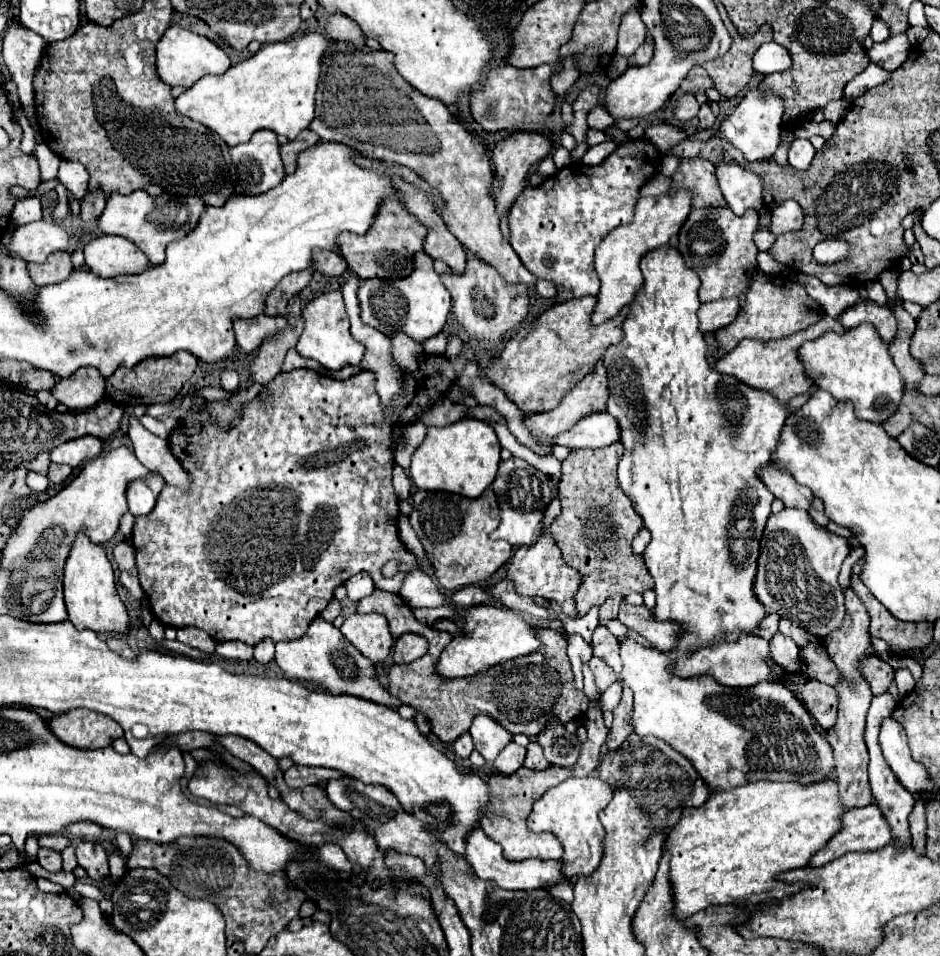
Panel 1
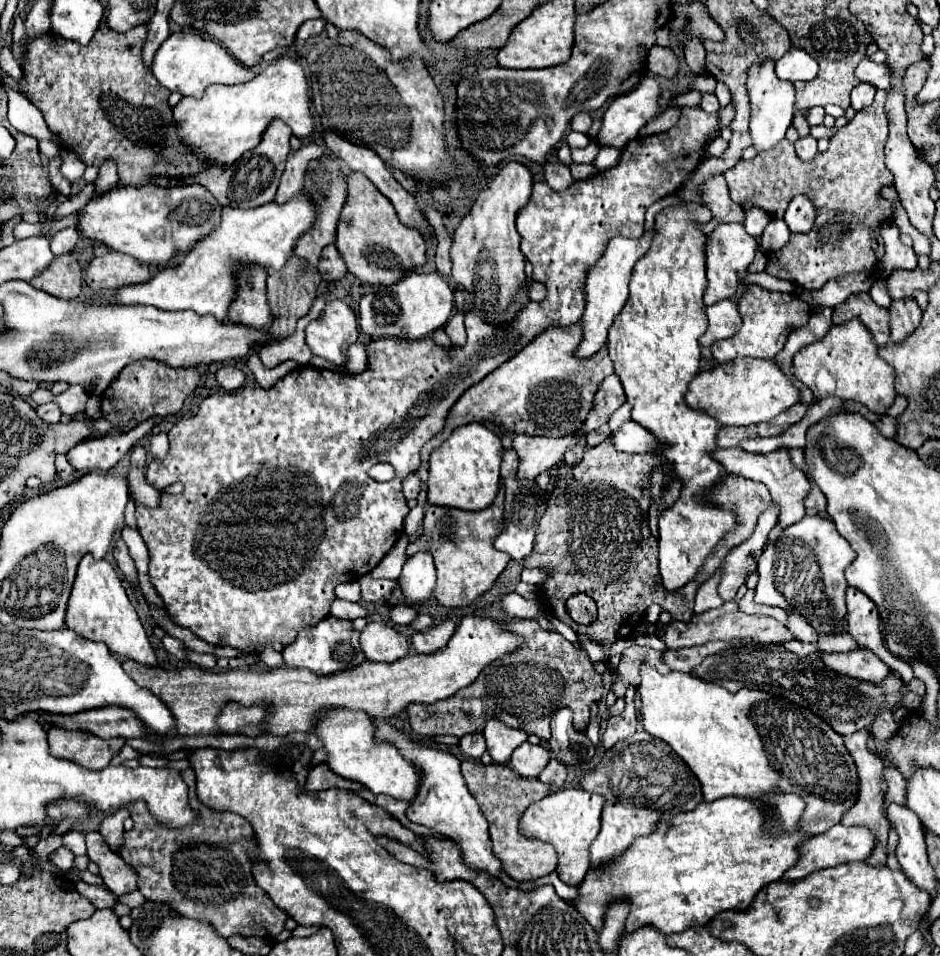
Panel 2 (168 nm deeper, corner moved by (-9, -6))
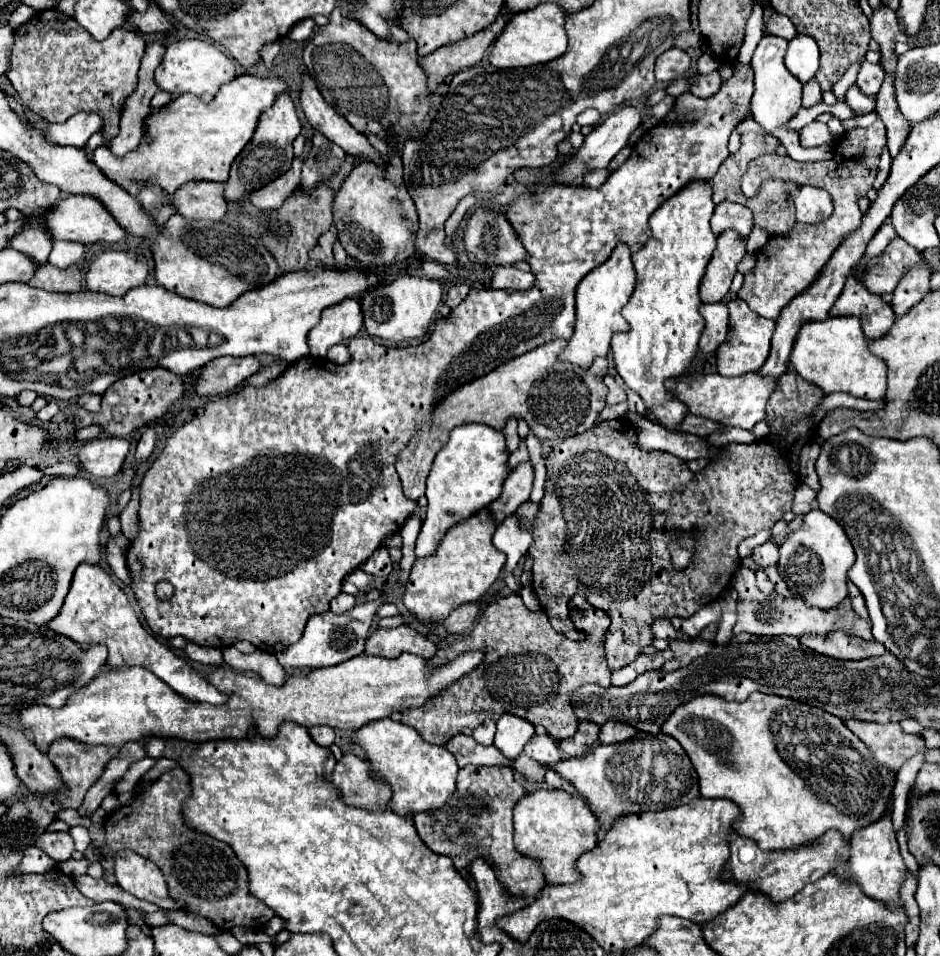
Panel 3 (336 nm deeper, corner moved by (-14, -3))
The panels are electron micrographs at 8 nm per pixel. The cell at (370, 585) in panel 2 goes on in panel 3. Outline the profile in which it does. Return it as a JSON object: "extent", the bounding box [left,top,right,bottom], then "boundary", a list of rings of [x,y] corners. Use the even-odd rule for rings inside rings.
{"extent":[348,569,374,591],"boundary":[[[356,569],[348,575],[348,581],[352,581],[360,591],[370,591],[374,587],[374,577],[370,573],[364,573],[362,569]]]}

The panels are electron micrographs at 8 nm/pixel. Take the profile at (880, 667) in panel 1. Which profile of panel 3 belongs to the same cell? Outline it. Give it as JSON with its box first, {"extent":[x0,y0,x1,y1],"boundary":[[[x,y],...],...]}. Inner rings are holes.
{"extent":[800,631,886,661],"boundary":[[[842,631],[828,633],[826,637],[802,635],[800,643],[816,653],[842,659],[842,661],[860,661],[860,659],[870,659],[870,657],[880,657],[886,653],[886,647],[878,643],[876,639],[864,641],[858,637],[850,637]]]}

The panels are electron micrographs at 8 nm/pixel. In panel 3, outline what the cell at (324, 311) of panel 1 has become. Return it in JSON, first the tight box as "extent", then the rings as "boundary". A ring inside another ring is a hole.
{"extent":[308,299,362,357],"boundary":[[[344,299],[322,311],[320,323],[310,331],[308,345],[316,357],[326,357],[328,347],[350,341],[362,329],[362,309],[356,299]]]}

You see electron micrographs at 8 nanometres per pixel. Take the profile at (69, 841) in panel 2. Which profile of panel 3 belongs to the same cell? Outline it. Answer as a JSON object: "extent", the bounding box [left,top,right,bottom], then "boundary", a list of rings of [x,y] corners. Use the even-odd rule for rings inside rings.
{"extent":[70,825,90,853],"boundary":[[[76,825],[76,827],[70,827],[70,835],[72,835],[74,843],[76,843],[76,849],[78,849],[80,853],[84,853],[84,851],[86,851],[86,847],[90,845],[90,835],[88,835],[88,829],[86,829],[86,827]]]}

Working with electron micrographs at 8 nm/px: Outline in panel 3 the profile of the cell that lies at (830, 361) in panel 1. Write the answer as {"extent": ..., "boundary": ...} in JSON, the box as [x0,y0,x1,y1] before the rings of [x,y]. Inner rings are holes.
{"extent":[790,317,886,399],"boundary":[[[828,317],[826,321],[808,323],[798,333],[794,341],[790,361],[796,373],[812,383],[818,385],[826,395],[828,393],[848,393],[852,397],[864,399],[884,399],[886,395],[886,363],[872,355],[868,349],[870,341],[862,333],[860,319],[852,317]]]}

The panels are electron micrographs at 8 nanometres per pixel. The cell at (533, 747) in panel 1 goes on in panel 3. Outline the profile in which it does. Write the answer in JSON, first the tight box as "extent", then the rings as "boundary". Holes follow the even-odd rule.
{"extent":[546,767,576,791],"boundary":[[[552,767],[546,771],[546,785],[550,787],[550,789],[562,789],[562,791],[576,791],[574,787],[572,787],[572,783],[566,783],[566,779],[564,777],[560,777],[560,773],[558,771],[554,771]]]}

